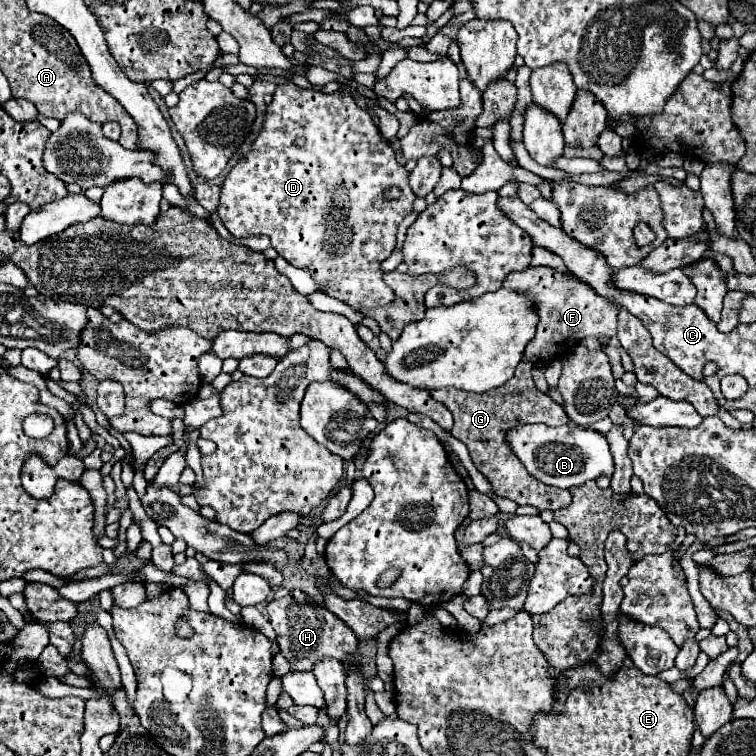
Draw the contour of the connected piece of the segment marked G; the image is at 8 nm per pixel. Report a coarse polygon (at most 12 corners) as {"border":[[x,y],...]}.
{"border":[[522,361],[490,393],[430,389],[498,497],[540,511],[572,495],[542,485],[510,453],[518,424],[557,427],[564,409]]}

